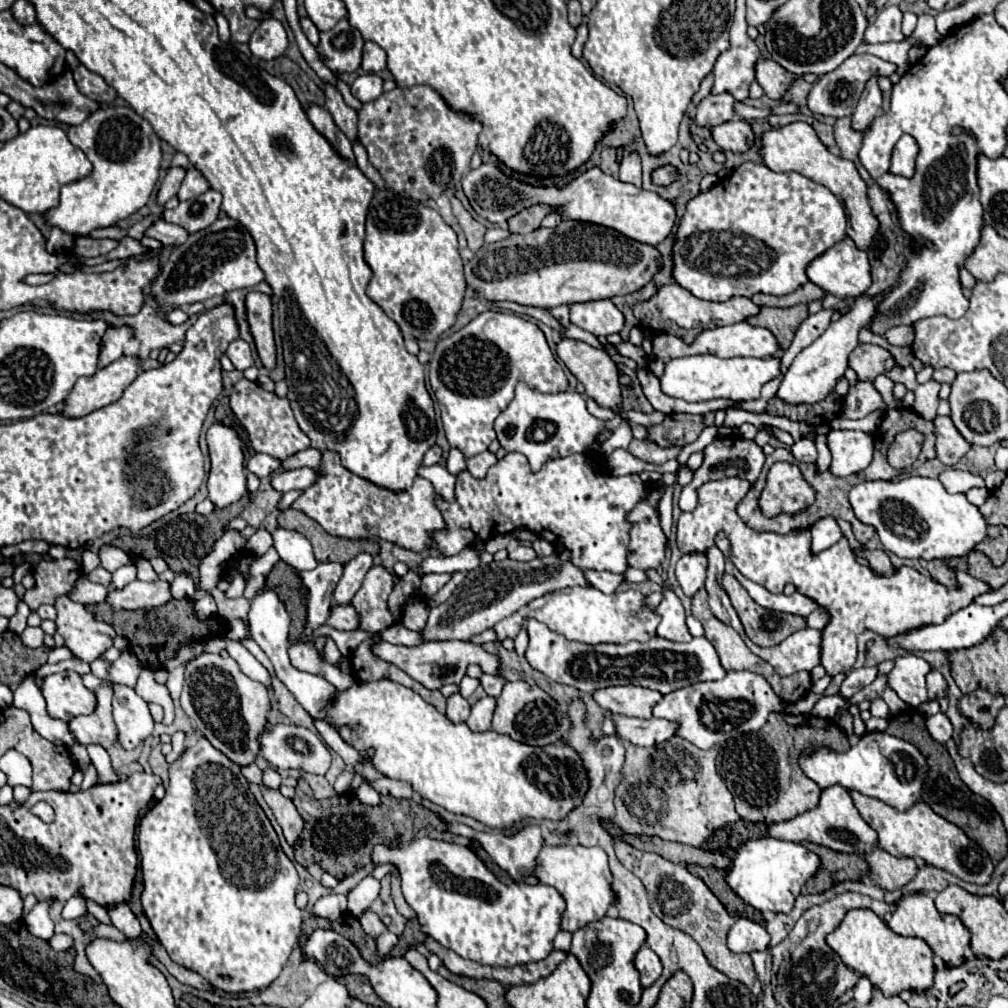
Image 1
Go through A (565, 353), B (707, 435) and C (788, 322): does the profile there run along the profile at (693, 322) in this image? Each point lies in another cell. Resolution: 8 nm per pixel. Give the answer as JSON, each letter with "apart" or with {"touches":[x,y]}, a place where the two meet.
{"A":"apart","B":"apart","C":{"touches":[754,315]}}

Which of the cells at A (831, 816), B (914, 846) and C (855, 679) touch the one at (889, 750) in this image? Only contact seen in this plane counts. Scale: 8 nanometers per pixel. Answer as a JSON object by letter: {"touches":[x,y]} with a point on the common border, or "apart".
{"A":{"touches":[838,785]},"B":{"touches":[883,801]},"C":"apart"}

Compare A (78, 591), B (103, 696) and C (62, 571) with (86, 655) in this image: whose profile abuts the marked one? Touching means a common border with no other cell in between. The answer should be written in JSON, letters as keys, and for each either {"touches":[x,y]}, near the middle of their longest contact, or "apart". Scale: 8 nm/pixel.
{"A":{"touches":[75,601]},"B":"apart","C":{"touches":[59,596]}}

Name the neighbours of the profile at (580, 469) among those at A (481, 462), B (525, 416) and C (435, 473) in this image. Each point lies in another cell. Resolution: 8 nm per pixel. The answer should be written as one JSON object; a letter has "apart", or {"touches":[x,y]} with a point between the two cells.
{"A":{"touches":[486,472]},"B":{"touches":[546,462]},"C":{"touches":[454,493]}}

